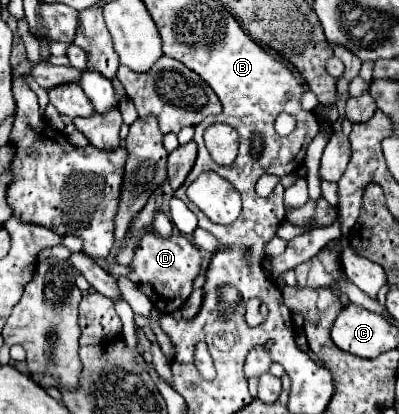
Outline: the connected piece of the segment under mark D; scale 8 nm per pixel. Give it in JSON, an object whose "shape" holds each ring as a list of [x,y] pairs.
{"shape":[[[152,232],[142,236],[142,244],[138,246],[134,260],[132,260],[132,276],[130,280],[136,286],[144,286],[148,288],[148,296],[158,302],[160,310],[164,310],[164,314],[170,314],[174,310],[178,310],[188,296],[192,294],[192,282],[200,272],[200,252],[198,248],[188,240],[188,238],[158,238]]]}

